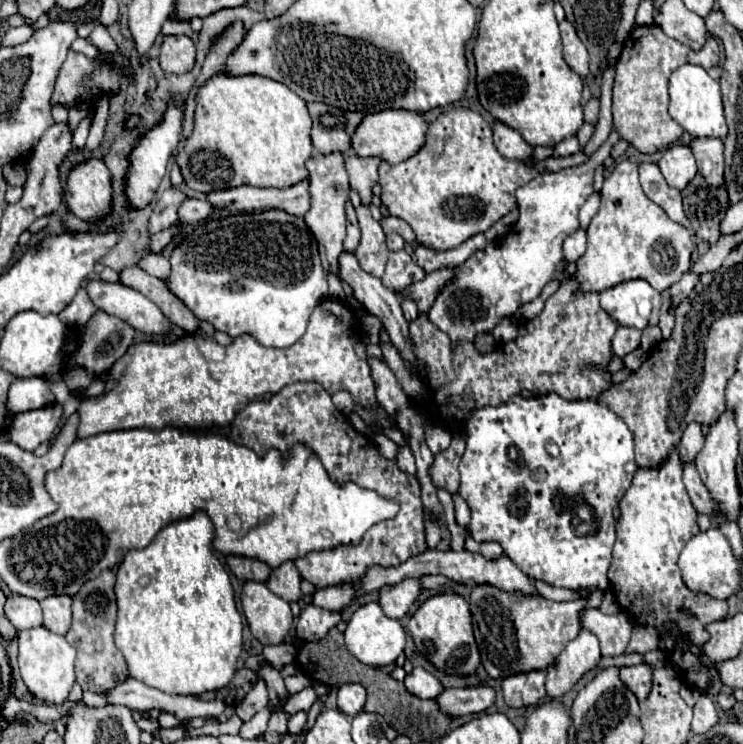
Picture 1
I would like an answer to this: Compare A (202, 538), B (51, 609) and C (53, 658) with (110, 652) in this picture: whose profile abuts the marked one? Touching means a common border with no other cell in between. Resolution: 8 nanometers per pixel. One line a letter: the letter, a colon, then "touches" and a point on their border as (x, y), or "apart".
A: touches (115, 627)
B: touches (71, 616)
C: touches (75, 655)

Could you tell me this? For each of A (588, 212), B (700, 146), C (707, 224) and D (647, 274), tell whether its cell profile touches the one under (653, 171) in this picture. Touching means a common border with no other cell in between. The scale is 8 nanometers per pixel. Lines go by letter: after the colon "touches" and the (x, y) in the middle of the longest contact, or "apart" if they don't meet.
A: apart
B: apart
C: touches (684, 210)
D: touches (657, 203)

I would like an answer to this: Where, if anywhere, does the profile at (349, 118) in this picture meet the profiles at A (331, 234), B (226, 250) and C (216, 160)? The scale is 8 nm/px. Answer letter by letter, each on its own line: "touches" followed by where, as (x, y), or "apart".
A: touches (330, 153)
B: apart
C: touches (311, 128)

